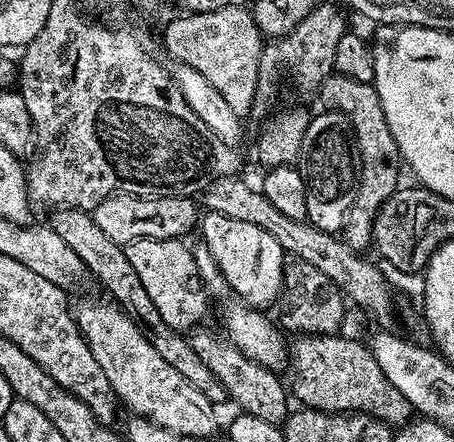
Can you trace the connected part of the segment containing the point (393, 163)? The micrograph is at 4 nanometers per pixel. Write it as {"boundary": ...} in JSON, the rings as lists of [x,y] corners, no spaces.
{"boundary":[[[334,72],[323,80],[319,97],[324,109],[338,110],[347,116],[353,129],[359,163],[359,184],[355,200],[345,217],[343,237],[352,250],[365,252],[365,249],[370,249],[373,240],[373,221],[379,208],[402,185],[401,153],[395,144],[395,136],[391,136],[391,128],[387,128],[387,116],[383,112],[383,104],[379,104],[379,92],[372,82],[351,80],[349,76]]]}

